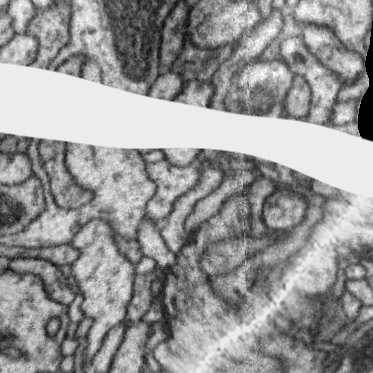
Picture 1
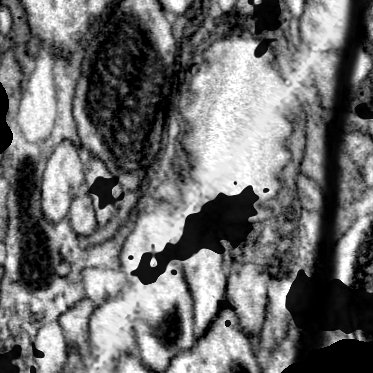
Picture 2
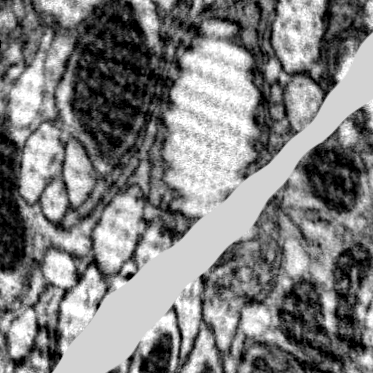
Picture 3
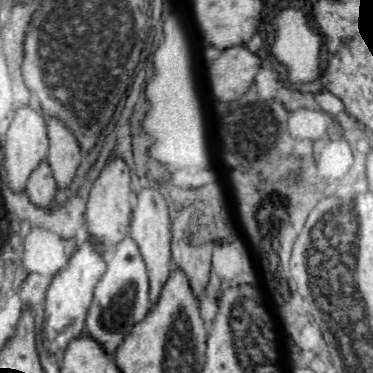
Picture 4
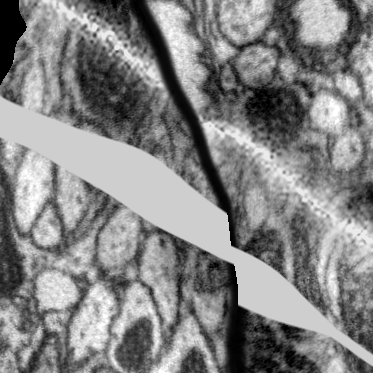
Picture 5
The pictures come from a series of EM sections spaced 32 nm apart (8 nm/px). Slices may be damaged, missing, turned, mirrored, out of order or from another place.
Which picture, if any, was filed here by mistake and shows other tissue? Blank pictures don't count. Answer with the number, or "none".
1

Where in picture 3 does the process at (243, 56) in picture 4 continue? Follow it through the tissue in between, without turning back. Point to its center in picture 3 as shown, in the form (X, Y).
(303, 100)

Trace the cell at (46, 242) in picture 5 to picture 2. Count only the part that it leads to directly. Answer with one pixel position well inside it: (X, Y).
(83, 218)

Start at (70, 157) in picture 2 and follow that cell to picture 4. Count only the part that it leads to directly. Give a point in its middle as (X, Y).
(27, 143)

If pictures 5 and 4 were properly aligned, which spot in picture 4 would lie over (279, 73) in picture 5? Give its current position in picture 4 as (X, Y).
(257, 84)

